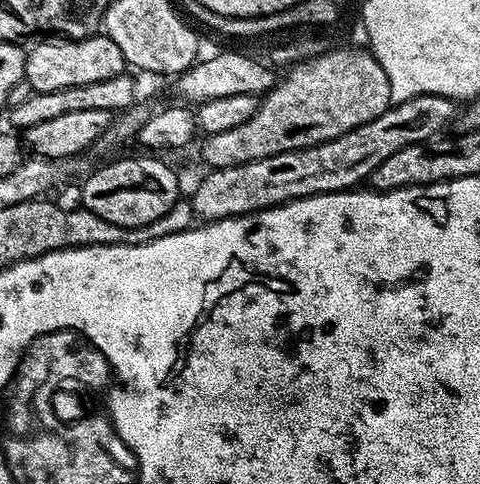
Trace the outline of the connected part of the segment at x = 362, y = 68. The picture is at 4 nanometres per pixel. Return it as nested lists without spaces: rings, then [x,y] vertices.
[[[339,45],[323,55],[295,63],[288,71],[291,72],[284,79],[282,76],[262,96],[258,109],[247,121],[237,125],[237,129],[225,129],[225,133],[213,133],[202,140],[203,159],[208,163],[208,168],[229,169],[233,165],[245,165],[249,161],[273,157],[277,153],[316,147],[319,143],[349,133],[349,129],[357,129],[357,125],[365,125],[365,121],[373,121],[373,117],[381,117],[381,113],[393,106],[389,93],[389,77],[385,77],[385,69],[381,69],[370,50],[363,48],[362,51],[359,47]]]

